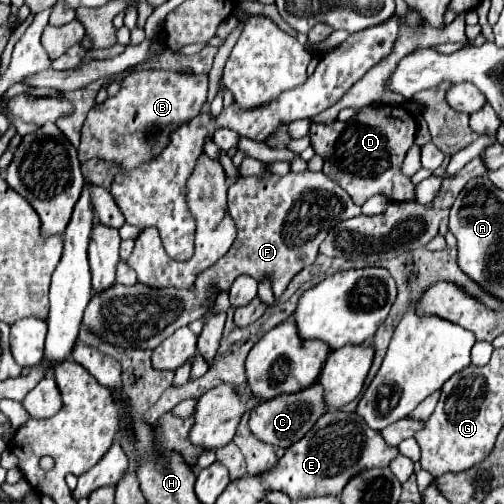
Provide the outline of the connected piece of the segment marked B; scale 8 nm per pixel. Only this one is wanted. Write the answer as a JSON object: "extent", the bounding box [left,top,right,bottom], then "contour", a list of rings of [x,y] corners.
{"extent":[78,71,208,169],"contour":[[[138,71],[128,75],[120,91],[114,97],[108,97],[102,105],[94,105],[94,109],[88,113],[84,127],[82,127],[82,141],[78,147],[78,159],[81,163],[93,157],[114,161],[120,169],[134,169],[138,165],[144,165],[152,161],[152,157],[158,157],[170,141],[170,135],[178,129],[178,125],[184,125],[186,121],[194,119],[202,105],[206,103],[208,93],[208,75],[184,75],[174,71]]]}

